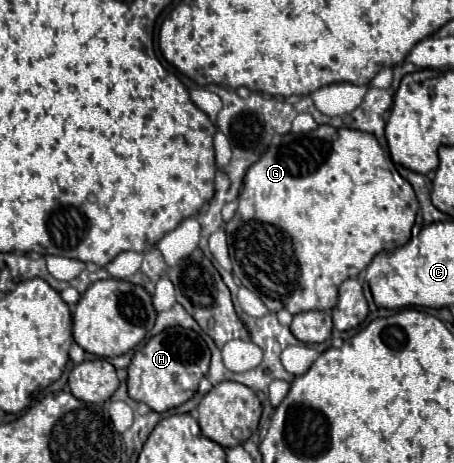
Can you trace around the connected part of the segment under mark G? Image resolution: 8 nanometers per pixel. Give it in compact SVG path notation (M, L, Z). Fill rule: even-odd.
M320 125L318 129L310 133L286 133L280 137L278 145L270 145L266 153L246 171L244 177L244 187L240 193L238 201L238 211L236 215L226 223L226 237L228 237L228 249L230 249L230 259L234 265L234 277L240 279L240 283L252 293L256 293L264 305L270 311L280 311L280 307L288 309L292 315L302 313L302 311L312 311L312 309L332 309L338 299L338 285L348 279L348 277L358 277L372 257L380 251L394 249L404 245L410 239L410 231L415 224L418 211L418 201L416 201L415 191L412 185L405 180L395 168L390 156L376 141L374 135L358 131L358 129L336 129L332 125Z

